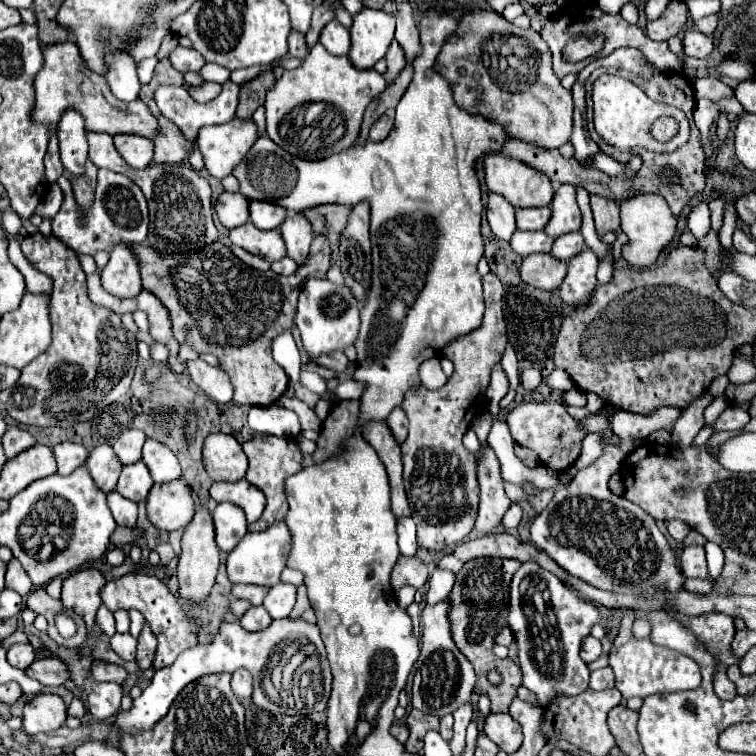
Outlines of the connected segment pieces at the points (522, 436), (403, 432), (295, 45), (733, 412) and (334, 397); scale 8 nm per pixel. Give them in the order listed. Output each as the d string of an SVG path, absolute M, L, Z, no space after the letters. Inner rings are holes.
M526 402L526 404L520 404L514 410L510 410L506 416L506 422L508 422L508 428L510 428L514 442L520 446L528 446L528 448L536 450L540 456L540 462L544 466L556 470L556 472L572 466L576 462L576 458L580 456L580 444L582 444L582 438L586 434L576 432L578 424L566 412L564 404L558 404L558 402L540 402L540 404L538 402ZM574 436L578 436L576 444L574 444Z
M402 408L392 410L392 414L386 418L386 424L388 424L392 436L396 438L396 442L402 444L408 436L408 418L404 416L404 410Z
M292 30L288 36L288 54L296 56L296 58L304 58L306 56L306 42L304 42L304 34Z
M728 406L714 424L714 430L742 430L748 424L748 412L740 406Z
M346 380L342 384L338 384L338 388L334 392L328 394L330 404L334 402L342 402L342 400L358 400L362 394L362 384L354 382L354 380Z

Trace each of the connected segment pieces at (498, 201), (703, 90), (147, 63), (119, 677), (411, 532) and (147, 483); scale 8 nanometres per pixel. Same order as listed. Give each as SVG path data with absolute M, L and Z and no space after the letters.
M492 192L488 194L486 216L492 232L502 240L510 240L512 232L516 230L516 220L514 220L514 206L506 202L504 196Z
M714 76L698 78L694 82L694 92L696 92L696 98L710 98L710 100L720 100L724 96L734 94L734 90L730 86L726 86L722 80L718 80Z
M146 58L146 60L138 62L138 78L140 78L140 82L148 82L152 78L152 72L154 72L156 64L158 64L156 58Z
M94 660L92 662L92 676L100 682L116 682L116 684L124 684L124 680L128 678L128 672L118 666L118 664L112 664L108 660Z
M412 518L398 520L398 546L402 556L416 556L416 526Z
M140 460L122 470L116 490L134 502L140 502L140 500L146 500L152 484L154 484L154 480L152 480L146 464Z

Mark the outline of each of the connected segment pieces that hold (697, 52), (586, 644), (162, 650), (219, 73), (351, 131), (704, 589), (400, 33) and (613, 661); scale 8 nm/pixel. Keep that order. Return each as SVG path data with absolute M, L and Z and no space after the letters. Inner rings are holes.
M686 30L684 34L684 52L696 58L708 58L712 54L712 38L704 36L698 30Z
M586 636L584 642L582 642L582 648L580 648L580 656L586 664L594 662L598 656L602 654L602 644L600 640L596 640L594 636Z
M126 574L122 578L106 582L100 591L100 596L102 604L111 612L134 608L140 610L142 616L150 622L152 632L158 638L158 650L156 650L156 658L154 658L154 668L170 666L186 648L196 646L196 626L182 612L182 608L178 604L178 598L174 594L170 594L168 586L162 580L158 580L156 576Z
M204 64L200 70L198 70L198 76L206 82L218 82L218 84L224 84L230 76L230 70L226 68L220 68L218 64Z
M316 42L314 48L310 50L310 54L306 56L306 60L302 62L302 66L298 66L294 70L286 70L282 74L282 78L278 78L276 84L272 86L272 90L266 94L266 134L278 146L282 146L286 152L290 152L298 158L304 158L304 160L328 158L332 154L338 154L338 152L354 146L358 132L360 132L360 122L362 122L362 114L364 114L366 106L384 88L386 88L386 80L374 68L356 70L346 56L332 56L330 52L326 52L326 48L320 42ZM316 102L324 104L324 110L318 114L320 120L316 124L312 124L312 122L306 124L308 122L308 108Z
M686 580L686 590L694 592L694 594L710 594L714 584L710 580Z
M400 4L396 8L396 36L394 40L400 44L400 48L406 54L408 66L412 66L412 60L420 54L420 34L412 18L412 6L410 4Z
M630 638L624 646L620 646L610 656L610 666L616 674L616 688L628 700L632 696L646 698L650 694L664 694L664 692L684 692L694 690L700 686L700 668L694 660L684 654L678 654L668 648L654 646L648 638L634 640Z

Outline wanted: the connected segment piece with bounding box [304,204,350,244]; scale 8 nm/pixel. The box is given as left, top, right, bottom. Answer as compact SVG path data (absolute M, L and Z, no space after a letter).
M330 204L330 206L320 206L320 208L312 208L308 212L304 212L304 216L312 222L314 234L318 232L328 232L328 238L332 240L332 244L338 244L338 236L348 220L348 206L338 206L338 204Z

